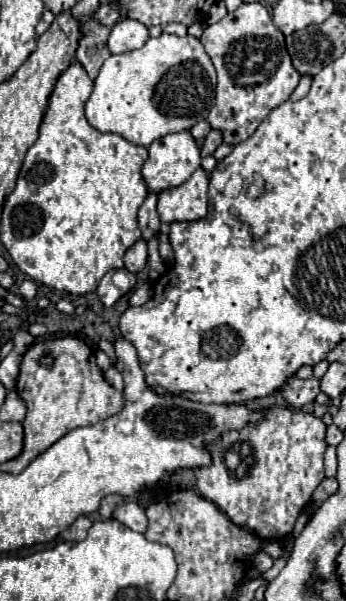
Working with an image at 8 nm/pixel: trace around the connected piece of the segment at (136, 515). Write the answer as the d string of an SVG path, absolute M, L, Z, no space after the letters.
M126 501L126 503L122 503L122 505L116 509L114 517L116 517L120 523L124 523L126 527L130 527L132 531L138 531L138 533L144 533L146 527L148 527L146 511L136 502Z

